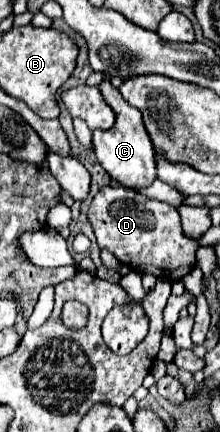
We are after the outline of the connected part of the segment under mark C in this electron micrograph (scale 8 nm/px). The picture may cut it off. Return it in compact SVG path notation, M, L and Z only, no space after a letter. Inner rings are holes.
M108 79L102 81L100 91L106 99L106 103L112 107L112 111L116 113L116 123L112 129L108 131L92 131L92 149L96 153L98 163L108 171L108 175L112 179L116 179L118 183L122 183L124 187L146 187L156 179L156 155L152 149L152 141L144 129L142 123L142 113L134 107L130 107L122 95L118 93L118 89L114 89L110 85Z

